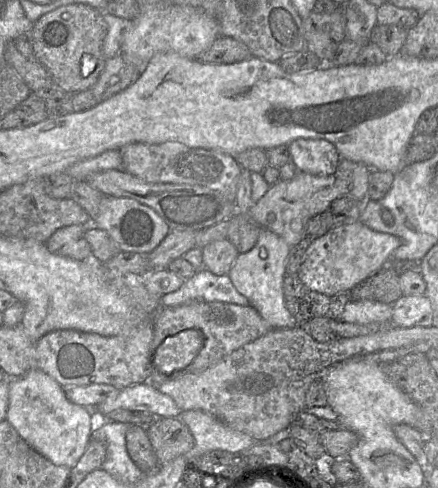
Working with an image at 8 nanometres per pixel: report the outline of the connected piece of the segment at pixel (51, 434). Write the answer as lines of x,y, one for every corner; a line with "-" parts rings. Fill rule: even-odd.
40,370
9,379
6,420
33,449
55,465
74,467
91,440
92,409
70,402
63,387

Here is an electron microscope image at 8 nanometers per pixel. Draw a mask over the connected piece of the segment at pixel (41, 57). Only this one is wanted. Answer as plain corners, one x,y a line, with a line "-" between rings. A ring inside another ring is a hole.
68,4
33,22
30,41
36,59
49,71
54,86
77,93
91,89
104,69
103,42
107,31
104,11
86,4

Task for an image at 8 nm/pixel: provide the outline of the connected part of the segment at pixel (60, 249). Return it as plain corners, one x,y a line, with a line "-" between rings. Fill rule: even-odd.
71,225
58,229
46,242
56,255
77,261
92,259
92,249
85,238
88,225

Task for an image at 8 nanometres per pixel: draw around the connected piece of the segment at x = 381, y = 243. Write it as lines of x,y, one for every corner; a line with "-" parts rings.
359,220
336,226
309,245
298,276
308,291
332,297
341,292
351,291
387,265
400,244
399,237
372,230

